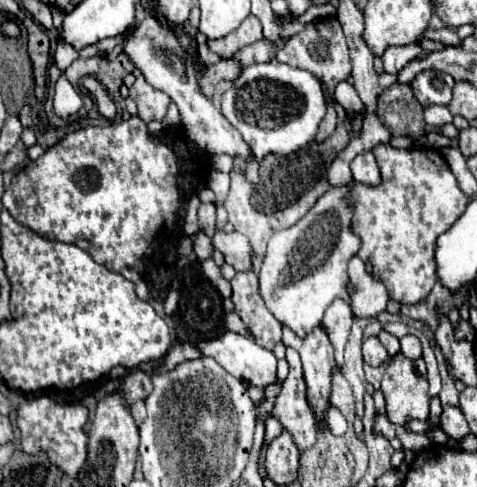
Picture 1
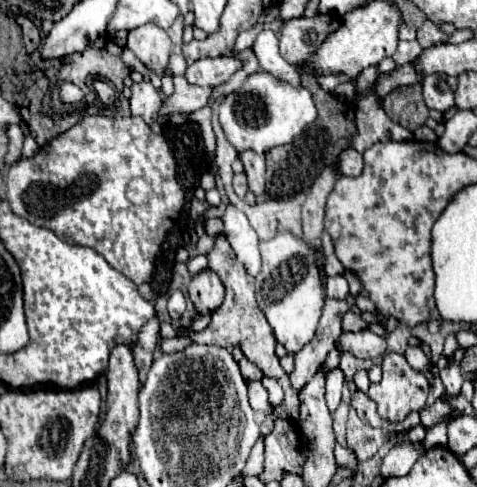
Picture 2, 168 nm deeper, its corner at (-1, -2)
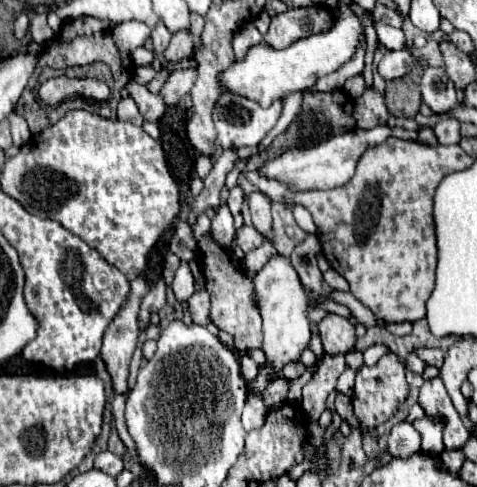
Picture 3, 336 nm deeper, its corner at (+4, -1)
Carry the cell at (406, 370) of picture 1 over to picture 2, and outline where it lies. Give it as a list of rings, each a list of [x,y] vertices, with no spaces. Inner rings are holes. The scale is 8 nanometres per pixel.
[[[386,352],[382,360],[382,380],[378,384],[370,382],[370,388],[368,388],[368,398],[376,402],[378,414],[388,422],[402,422],[410,412],[414,410],[418,412],[420,408],[424,408],[426,396],[428,396],[426,376],[422,372],[410,370],[410,364],[402,354]]]

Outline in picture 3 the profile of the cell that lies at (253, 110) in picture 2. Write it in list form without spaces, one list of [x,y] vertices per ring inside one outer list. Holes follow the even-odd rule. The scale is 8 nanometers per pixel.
[[[223,91],[223,95],[219,97],[219,101],[213,109],[213,121],[215,121],[215,129],[217,129],[217,143],[223,149],[245,147],[245,145],[255,147],[275,127],[277,119],[281,117],[281,109],[283,109],[281,99],[273,101],[271,107],[263,109],[257,101],[251,101],[247,97],[231,93],[231,91]]]

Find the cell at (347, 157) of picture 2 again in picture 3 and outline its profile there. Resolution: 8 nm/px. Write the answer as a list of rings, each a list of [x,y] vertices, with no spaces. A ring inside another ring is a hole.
[[[377,125],[367,131],[355,129],[351,133],[343,133],[343,135],[331,137],[327,141],[321,141],[319,145],[315,145],[311,149],[285,151],[281,157],[267,161],[261,169],[261,173],[267,175],[269,179],[283,181],[295,189],[333,189],[333,187],[345,185],[353,177],[355,165],[357,165],[359,157],[365,153],[365,149],[379,145],[389,135],[391,135],[391,129],[387,125]]]

